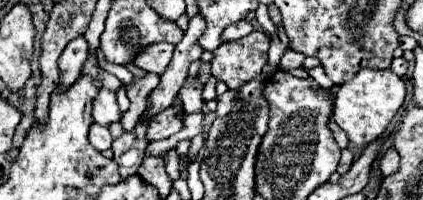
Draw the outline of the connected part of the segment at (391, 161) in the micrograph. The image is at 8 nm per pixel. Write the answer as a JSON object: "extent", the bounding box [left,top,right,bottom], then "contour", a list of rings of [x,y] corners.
{"extent":[380,148,398,176],"contour":[[[388,148],[386,154],[382,156],[382,160],[380,160],[380,170],[382,170],[384,176],[386,176],[386,174],[392,174],[392,170],[394,170],[394,172],[398,170],[398,152],[396,152],[394,148]]]}

